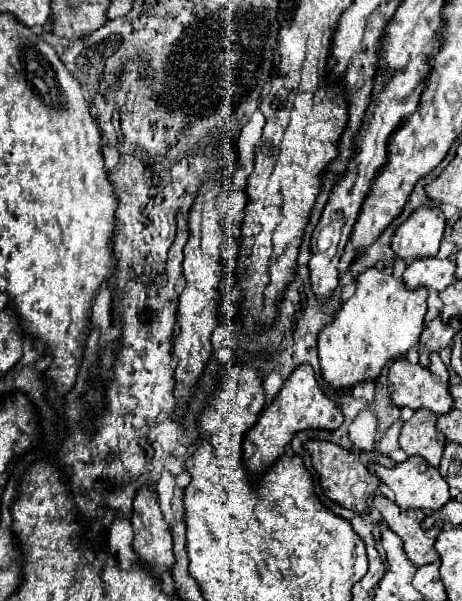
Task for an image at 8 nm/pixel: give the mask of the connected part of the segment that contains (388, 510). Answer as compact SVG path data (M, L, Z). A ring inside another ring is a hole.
M382 494L374 496L372 502L388 522L390 530L394 530L402 538L406 556L412 564L424 566L430 562L438 562L438 552L434 550L434 542L436 536L442 532L444 522L438 520L430 530L422 530L420 526L424 520L422 510L404 510L398 504L394 504L394 500Z

